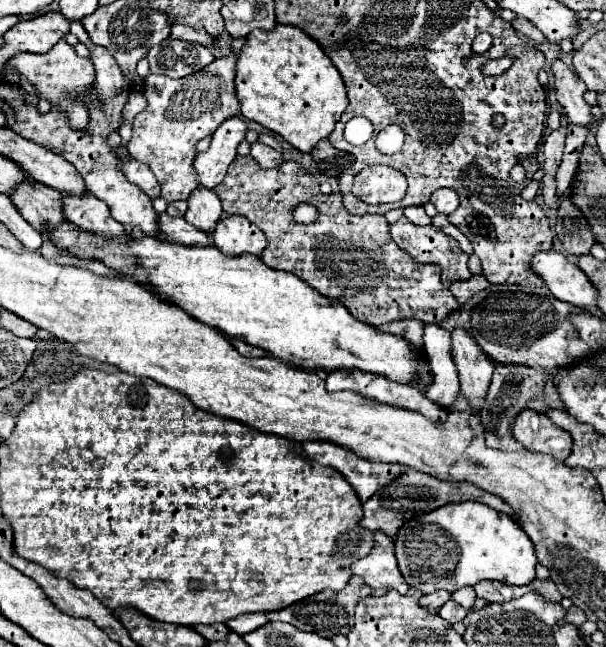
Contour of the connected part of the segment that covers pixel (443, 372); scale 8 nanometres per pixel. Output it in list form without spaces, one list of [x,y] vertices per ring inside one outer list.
[[[426,325],[424,349],[434,375],[434,383],[428,387],[426,397],[444,409],[450,409],[460,393],[458,371],[450,353],[450,331],[440,325]]]

